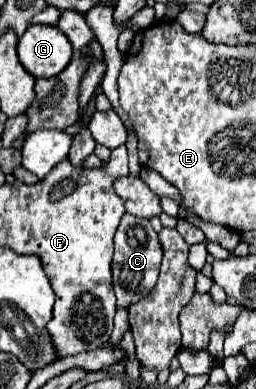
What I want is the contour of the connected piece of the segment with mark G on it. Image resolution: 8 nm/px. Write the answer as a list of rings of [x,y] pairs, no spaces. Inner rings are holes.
[[[31,24],[19,38],[17,54],[25,70],[35,78],[53,78],[69,64],[73,48],[57,26]]]

